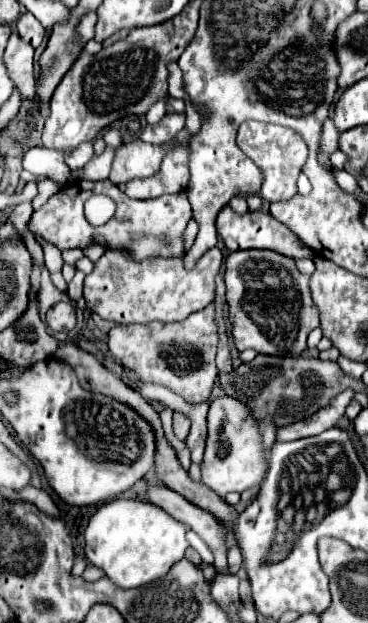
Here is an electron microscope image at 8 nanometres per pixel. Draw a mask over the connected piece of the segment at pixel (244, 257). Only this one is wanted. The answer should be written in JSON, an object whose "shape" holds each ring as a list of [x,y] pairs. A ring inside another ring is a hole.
{"shape":[[[237,251],[229,253],[225,259],[225,285],[227,285],[227,303],[231,311],[235,347],[255,349],[265,355],[299,355],[307,349],[307,335],[319,327],[319,311],[311,299],[309,275],[301,273],[293,259],[283,257],[275,251]]]}

